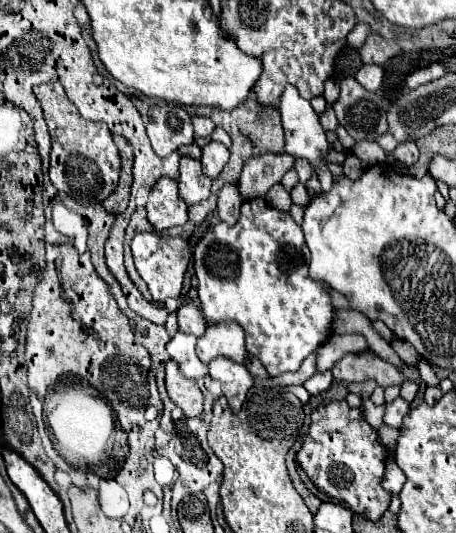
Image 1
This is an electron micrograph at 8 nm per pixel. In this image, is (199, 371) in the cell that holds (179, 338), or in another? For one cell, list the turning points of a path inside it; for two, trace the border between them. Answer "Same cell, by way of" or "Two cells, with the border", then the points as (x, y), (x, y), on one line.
Same cell, by way of (194, 362)

